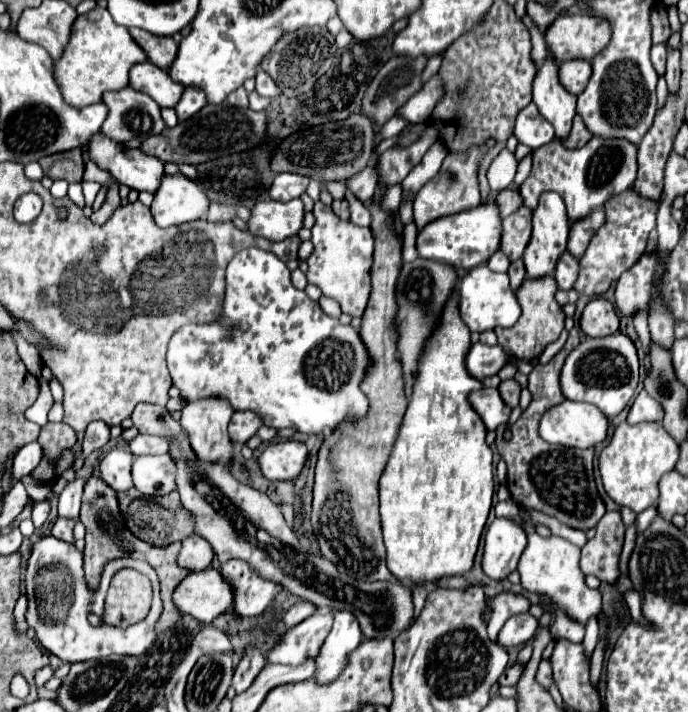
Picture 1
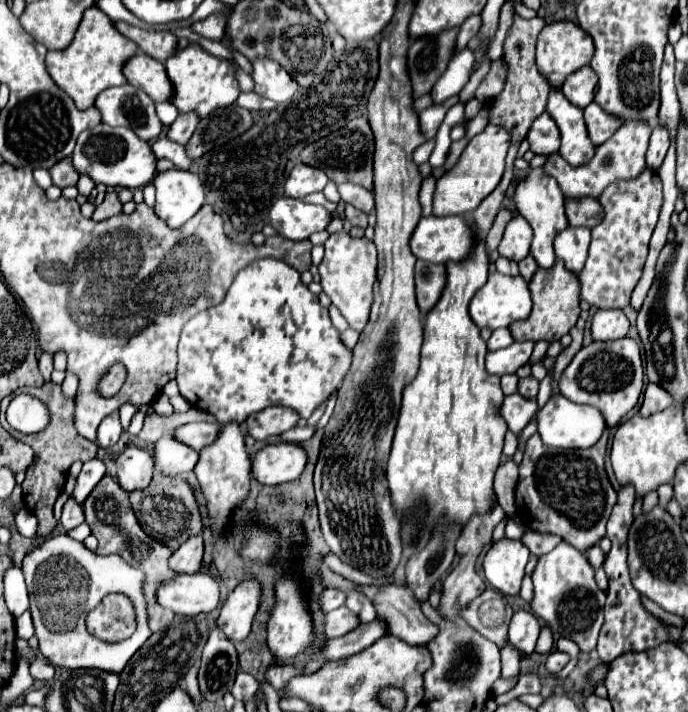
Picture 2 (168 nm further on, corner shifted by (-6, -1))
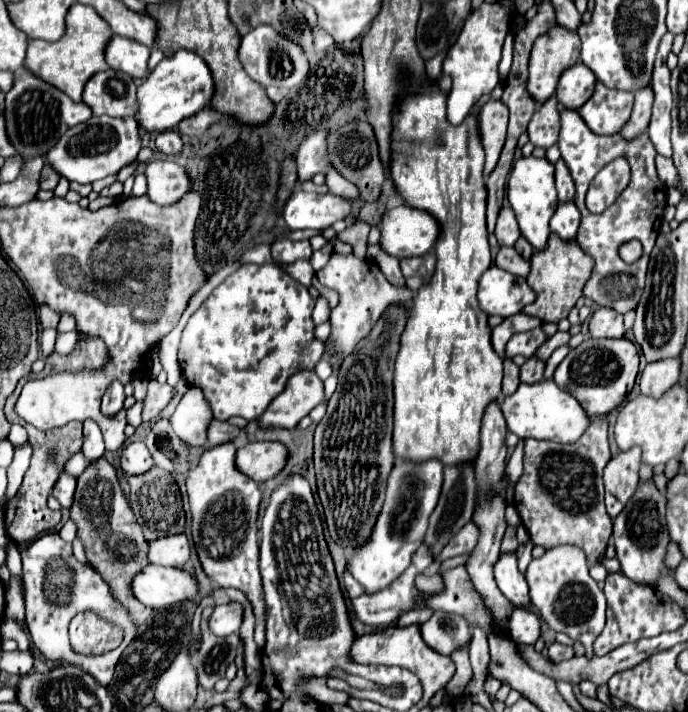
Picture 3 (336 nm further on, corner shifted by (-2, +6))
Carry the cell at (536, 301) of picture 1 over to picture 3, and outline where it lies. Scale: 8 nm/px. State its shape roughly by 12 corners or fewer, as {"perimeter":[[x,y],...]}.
{"perimeter":[[552,234],[530,258],[536,300],[522,314],[558,324],[594,266]]}

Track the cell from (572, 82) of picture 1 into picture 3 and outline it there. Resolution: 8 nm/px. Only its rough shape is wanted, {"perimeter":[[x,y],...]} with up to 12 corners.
{"perimeter":[[576,62],[556,88],[562,106],[578,110],[594,92],[596,76]]}

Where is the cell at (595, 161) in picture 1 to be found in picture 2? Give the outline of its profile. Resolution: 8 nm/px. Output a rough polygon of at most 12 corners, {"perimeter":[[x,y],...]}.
{"perimeter":[[626,121],[592,163],[544,165],[568,197],[600,195],[644,167],[652,127]]}

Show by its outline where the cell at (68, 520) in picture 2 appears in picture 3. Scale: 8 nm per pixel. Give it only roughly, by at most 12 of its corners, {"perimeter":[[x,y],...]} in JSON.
{"perimeter":[[64,470],[52,490],[62,510],[70,510],[76,478]]}

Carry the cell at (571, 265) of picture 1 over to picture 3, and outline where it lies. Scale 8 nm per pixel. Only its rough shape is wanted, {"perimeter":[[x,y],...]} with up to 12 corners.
{"perimeter":[[560,202],[550,230],[564,242],[576,240],[580,212]]}

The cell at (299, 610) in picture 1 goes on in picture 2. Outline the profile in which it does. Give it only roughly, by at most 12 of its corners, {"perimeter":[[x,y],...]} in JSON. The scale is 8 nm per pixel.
{"perimeter":[[326,589],[320,595],[322,611],[342,607],[346,595],[340,589]]}

